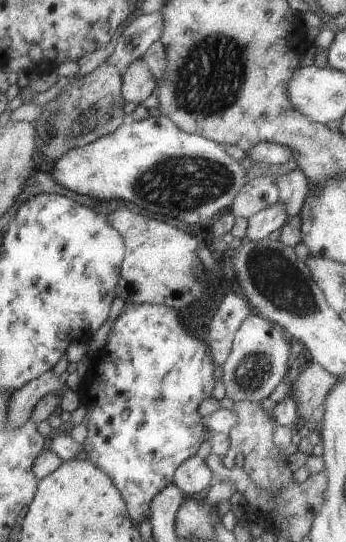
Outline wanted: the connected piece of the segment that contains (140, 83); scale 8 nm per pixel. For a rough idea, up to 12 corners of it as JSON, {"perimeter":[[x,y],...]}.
{"perimeter":[[142,58],[123,71],[123,100],[136,106],[158,83]]}

